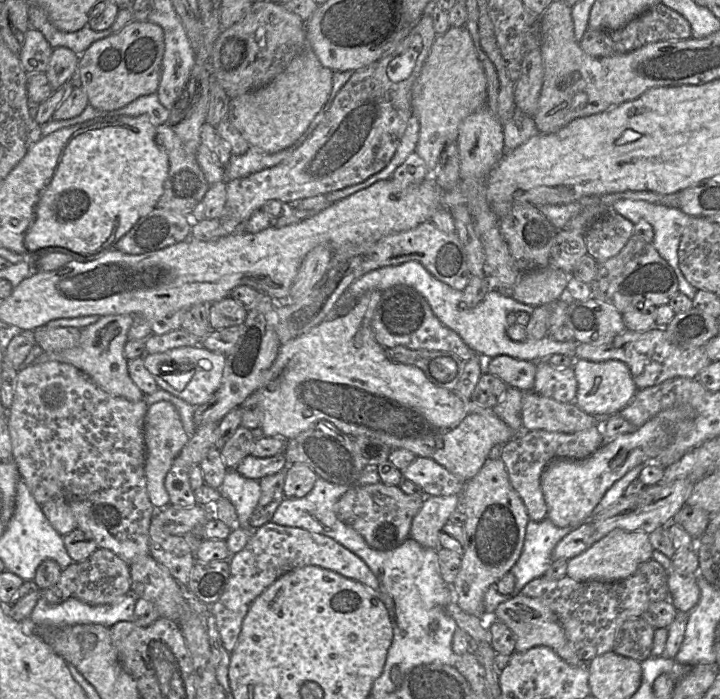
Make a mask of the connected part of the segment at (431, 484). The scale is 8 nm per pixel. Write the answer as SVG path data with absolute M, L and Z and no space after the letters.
M417 457L401 471L405 480L421 487L425 496L461 495L465 484L432 459Z

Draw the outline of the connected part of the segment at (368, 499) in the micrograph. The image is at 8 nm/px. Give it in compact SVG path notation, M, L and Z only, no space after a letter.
M381 482L353 485L337 500L334 512L341 522L357 531L371 548L390 551L409 539L412 520L419 512L423 500L424 497L405 494L399 486Z

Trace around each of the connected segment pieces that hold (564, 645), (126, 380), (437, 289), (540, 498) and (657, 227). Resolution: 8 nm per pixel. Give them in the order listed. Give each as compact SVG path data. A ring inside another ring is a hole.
M519 594L499 604L491 617L504 623L512 631L515 637L515 652L517 653L526 652L536 646L546 646L570 666L576 667L585 663L581 661L570 645L557 616L540 599Z
M130 314L101 317L96 323L81 329L79 343L74 348L57 353L43 352L33 364L48 361L68 363L78 368L97 386L113 396L133 402L144 400L145 395L129 376L128 360L124 356L124 346L128 341L128 331L133 320L134 316Z
M416 261L381 267L360 277L347 288L330 314L327 315L326 319L330 320L348 314L367 291L384 291L395 285L406 285L419 292L427 300L433 313L441 323L455 331L462 340L483 359L491 359L505 355L518 360L538 362L546 360L554 354L563 354L572 358L576 356L578 343L574 340L557 342L547 335L540 340L515 342L508 337L506 333L509 326L507 321L508 315L515 312L525 312L531 315L535 307L516 301L510 293L491 289L476 307L461 309L459 305L462 301L463 291L456 290L439 281L433 277L423 265Z
M595 425L575 433L522 430L505 444L501 459L505 464L509 481L521 497L530 520L540 522L547 517L548 509L540 481L544 468L554 459L585 459L600 448L605 440L601 425Z
M630 199L618 200L613 203L611 210L623 216L624 218L628 219L633 224L636 224L640 220L645 220L653 227L654 230L654 239L652 242L653 246L657 249L659 254L668 262L668 264L674 270L678 279L679 292L683 293L692 300L696 295L698 289L692 286L683 275L679 267L678 249L683 229L687 225L689 225L690 222L692 222L692 219L694 219L695 217L684 213L680 208L667 207L643 200L630 200Z

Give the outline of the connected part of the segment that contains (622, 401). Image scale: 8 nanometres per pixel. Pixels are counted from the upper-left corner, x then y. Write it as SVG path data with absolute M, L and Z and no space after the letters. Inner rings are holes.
M575 359L573 369L578 384L574 402L584 412L594 417L611 416L618 413L630 403L638 391L628 366L619 360L592 362Z

